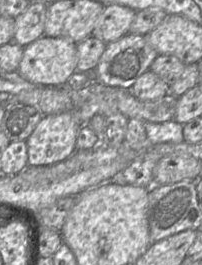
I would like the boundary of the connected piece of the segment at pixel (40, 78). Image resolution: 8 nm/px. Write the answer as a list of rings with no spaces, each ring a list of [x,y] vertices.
[[[43,35],[24,47],[17,71],[37,86],[62,87],[76,66],[77,43]]]

